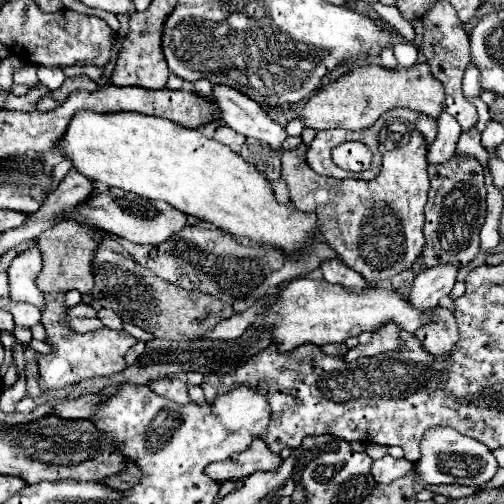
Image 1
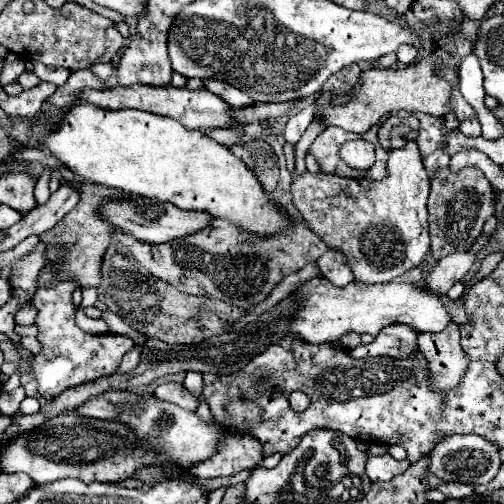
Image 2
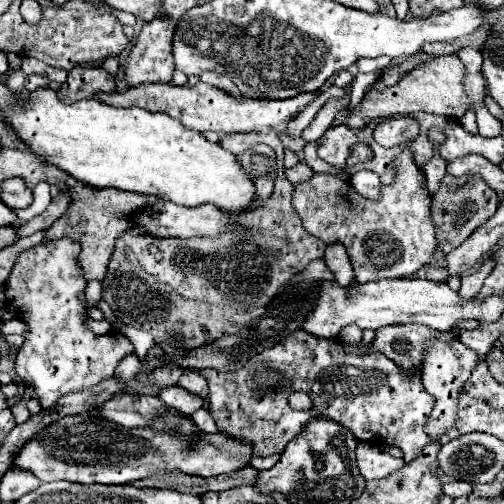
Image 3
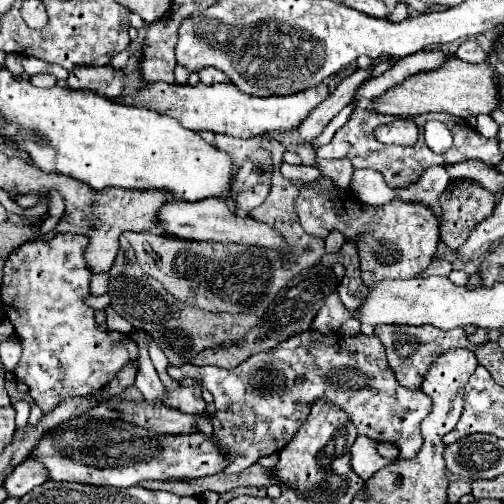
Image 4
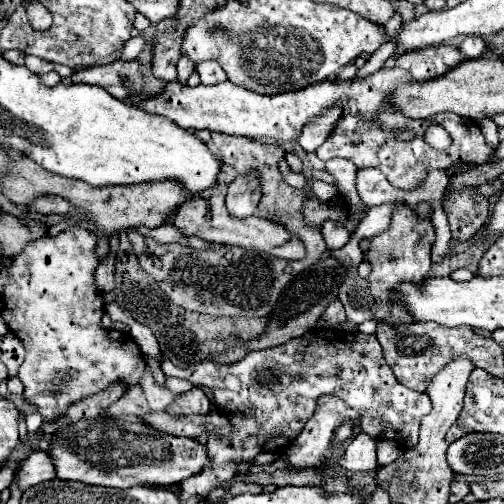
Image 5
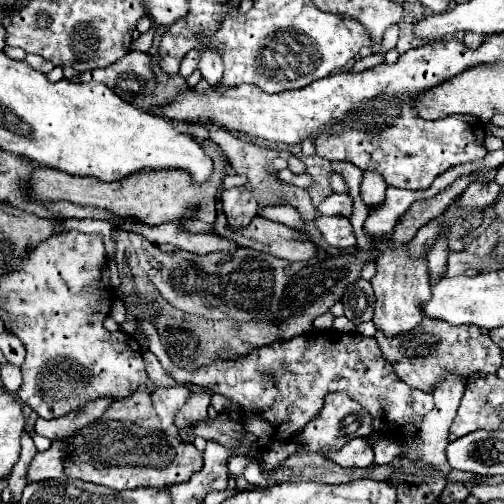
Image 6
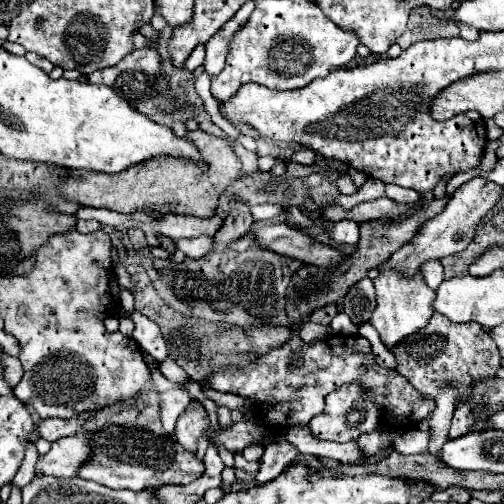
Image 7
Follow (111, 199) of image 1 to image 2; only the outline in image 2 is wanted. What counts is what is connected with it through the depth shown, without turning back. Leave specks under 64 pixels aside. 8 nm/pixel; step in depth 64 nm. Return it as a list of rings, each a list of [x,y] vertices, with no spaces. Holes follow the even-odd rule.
[[[132,196],[122,202],[108,202],[108,204],[104,204],[104,208],[100,208],[100,214],[106,222],[116,226],[118,230],[132,234],[150,244],[162,244],[162,242],[168,242],[174,238],[184,238],[184,236],[196,234],[196,232],[208,228],[214,220],[212,216],[208,216],[208,212],[184,212],[184,210],[176,208],[174,204],[160,202],[160,200],[148,200],[148,198],[140,198],[140,196],[136,196],[136,198]]]

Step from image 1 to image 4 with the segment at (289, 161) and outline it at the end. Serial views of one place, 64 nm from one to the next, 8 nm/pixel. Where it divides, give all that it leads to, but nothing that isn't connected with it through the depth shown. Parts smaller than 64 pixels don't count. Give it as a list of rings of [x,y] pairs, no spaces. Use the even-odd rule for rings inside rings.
[[[330,178],[318,180],[328,188],[326,194],[316,194],[312,188],[302,186],[296,200],[296,212],[300,224],[308,234],[326,238],[328,232],[340,230],[346,238],[354,238],[360,254],[360,270],[366,286],[372,286],[386,278],[416,278],[432,262],[438,246],[438,220],[424,204],[406,204],[392,200],[384,206],[362,204],[352,192],[340,190]]]

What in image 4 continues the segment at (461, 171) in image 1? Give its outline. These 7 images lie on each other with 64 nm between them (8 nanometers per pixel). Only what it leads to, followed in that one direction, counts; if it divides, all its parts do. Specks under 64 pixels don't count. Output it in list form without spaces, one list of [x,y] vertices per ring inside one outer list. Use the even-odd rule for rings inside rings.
[[[452,180],[448,184],[448,188],[444,190],[444,194],[440,196],[440,204],[442,204],[440,238],[450,250],[456,250],[456,248],[460,248],[460,244],[464,244],[464,240],[468,238],[472,228],[480,220],[486,220],[492,214],[496,200],[494,200],[494,194],[480,188],[480,184],[476,180]]]

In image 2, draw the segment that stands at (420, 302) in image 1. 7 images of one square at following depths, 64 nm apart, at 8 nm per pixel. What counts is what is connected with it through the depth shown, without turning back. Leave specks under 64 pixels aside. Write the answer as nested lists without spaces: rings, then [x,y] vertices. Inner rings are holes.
[[[482,234],[476,238],[476,244],[472,248],[468,248],[468,252],[456,252],[452,256],[446,256],[444,260],[440,260],[440,264],[432,272],[428,272],[426,286],[432,292],[448,292],[454,282],[458,282],[466,276],[466,272],[472,268],[478,254],[482,252],[482,248],[488,242],[490,242],[490,238],[486,234]]]

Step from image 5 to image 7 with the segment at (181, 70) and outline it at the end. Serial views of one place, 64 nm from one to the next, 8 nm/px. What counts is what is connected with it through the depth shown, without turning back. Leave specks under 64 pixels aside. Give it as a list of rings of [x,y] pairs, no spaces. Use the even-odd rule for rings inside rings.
[[[204,44],[196,46],[196,48],[192,50],[192,54],[188,56],[188,60],[186,60],[184,68],[188,68],[188,70],[196,70],[196,68],[204,62],[204,52],[206,52],[206,46],[204,46]]]

